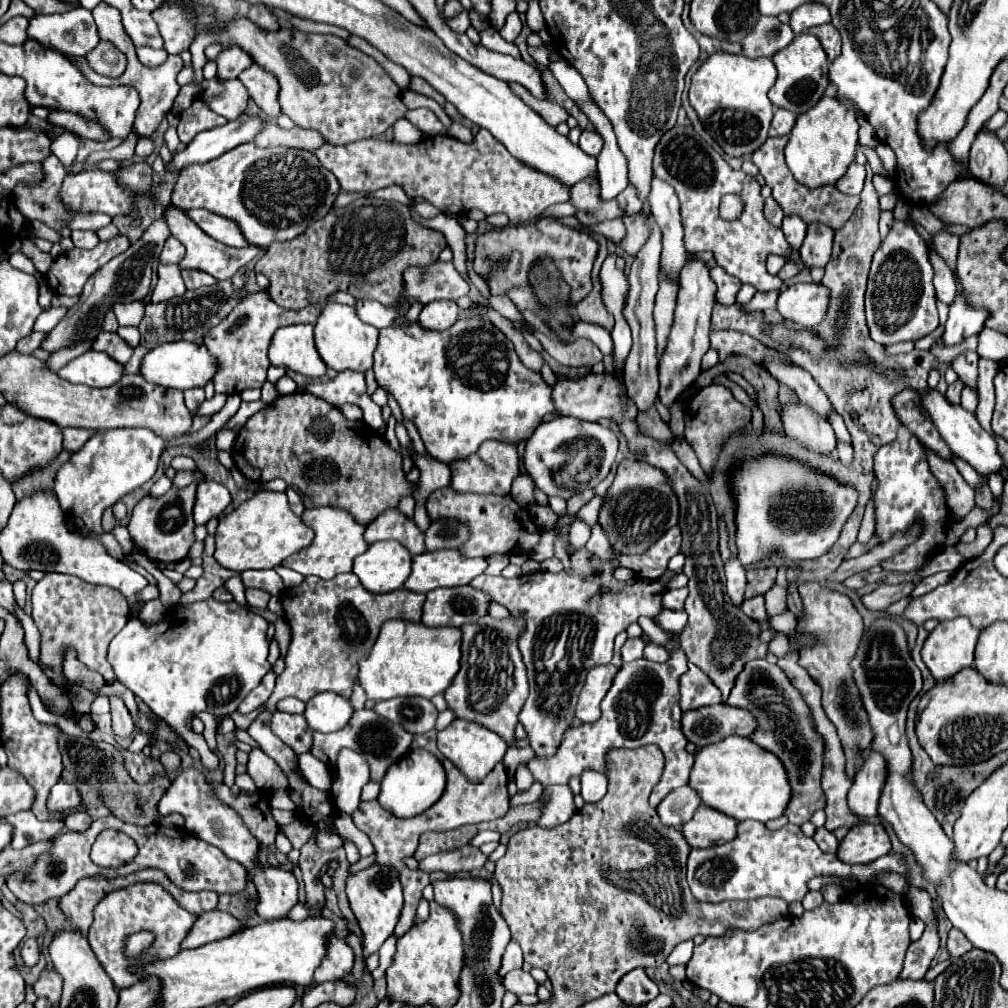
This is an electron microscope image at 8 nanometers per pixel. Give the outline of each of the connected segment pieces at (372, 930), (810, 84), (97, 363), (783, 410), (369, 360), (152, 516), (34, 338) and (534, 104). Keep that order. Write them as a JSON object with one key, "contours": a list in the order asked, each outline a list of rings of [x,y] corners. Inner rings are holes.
{"contours":[[[[371,865],[363,871],[351,873],[347,877],[347,897],[351,911],[363,931],[363,957],[367,959],[371,953],[377,953],[389,935],[393,935],[393,927],[397,923],[397,915],[401,915],[403,907],[403,891],[397,879],[397,873],[391,867]]],[[[811,33],[797,35],[793,43],[789,43],[783,51],[777,51],[777,55],[773,55],[773,63],[779,71],[775,85],[769,89],[769,99],[773,105],[789,109],[795,115],[801,115],[809,111],[809,107],[813,107],[823,97],[825,87],[829,83],[829,77],[827,77],[829,59],[815,35]]],[[[87,351],[59,369],[59,375],[71,383],[85,383],[89,387],[109,387],[123,375],[123,365],[113,363],[109,355]]],[[[801,401],[779,405],[779,413],[789,437],[821,453],[835,451],[835,433],[823,415],[815,413]]],[[[329,303],[315,325],[315,345],[327,367],[335,371],[367,371],[373,367],[373,351],[377,347],[377,329],[357,317],[355,307]]],[[[191,483],[185,489],[169,489],[161,499],[141,499],[137,507],[133,509],[133,515],[129,519],[129,533],[135,539],[137,545],[141,545],[149,557],[155,561],[181,561],[187,557],[189,547],[195,543],[195,521],[193,521],[193,505],[195,505],[195,491],[197,483]]],[[[31,333],[27,335],[25,339],[21,339],[21,343],[17,343],[17,351],[25,351],[25,353],[33,353],[39,345],[41,345],[41,339],[45,337],[45,333]]],[[[509,83],[509,85],[511,85],[511,89],[513,89],[533,111],[537,111],[549,125],[557,127],[559,123],[567,121],[569,115],[567,115],[567,111],[561,109],[559,105],[549,103],[549,101],[541,101],[541,99],[537,99],[537,97],[533,97],[525,87],[521,87],[521,85],[517,85],[517,83]]]]}

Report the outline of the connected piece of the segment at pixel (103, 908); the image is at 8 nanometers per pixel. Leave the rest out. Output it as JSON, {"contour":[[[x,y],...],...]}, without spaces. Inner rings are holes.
{"contour":[[[135,883],[125,889],[113,891],[105,895],[95,907],[95,921],[89,927],[87,939],[91,949],[95,951],[99,963],[117,985],[117,989],[129,987],[139,981],[139,975],[129,973],[129,961],[121,955],[121,943],[125,935],[133,931],[153,931],[155,933],[155,955],[159,957],[173,957],[181,951],[181,941],[187,937],[189,929],[197,921],[197,915],[185,911],[159,883]]]}

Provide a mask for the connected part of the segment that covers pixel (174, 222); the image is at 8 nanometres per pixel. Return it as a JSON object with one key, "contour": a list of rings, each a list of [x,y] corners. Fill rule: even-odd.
{"contour":[[[169,205],[165,209],[167,213],[167,223],[171,229],[171,235],[175,235],[185,247],[187,247],[187,255],[181,261],[181,269],[197,269],[197,271],[205,271],[209,275],[213,275],[217,281],[225,281],[231,279],[239,267],[243,267],[245,263],[249,263],[255,255],[259,255],[257,247],[245,247],[245,249],[235,249],[235,247],[225,247],[223,243],[217,243],[215,239],[211,239],[209,235],[201,233],[201,229],[195,223],[189,223],[189,217],[183,213],[183,209],[177,209],[173,205]]]}

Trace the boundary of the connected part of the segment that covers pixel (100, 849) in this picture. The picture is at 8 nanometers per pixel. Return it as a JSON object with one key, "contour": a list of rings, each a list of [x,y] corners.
{"contour":[[[109,829],[96,839],[90,857],[101,867],[116,868],[131,862],[137,853],[138,847],[133,839],[123,831]]]}

